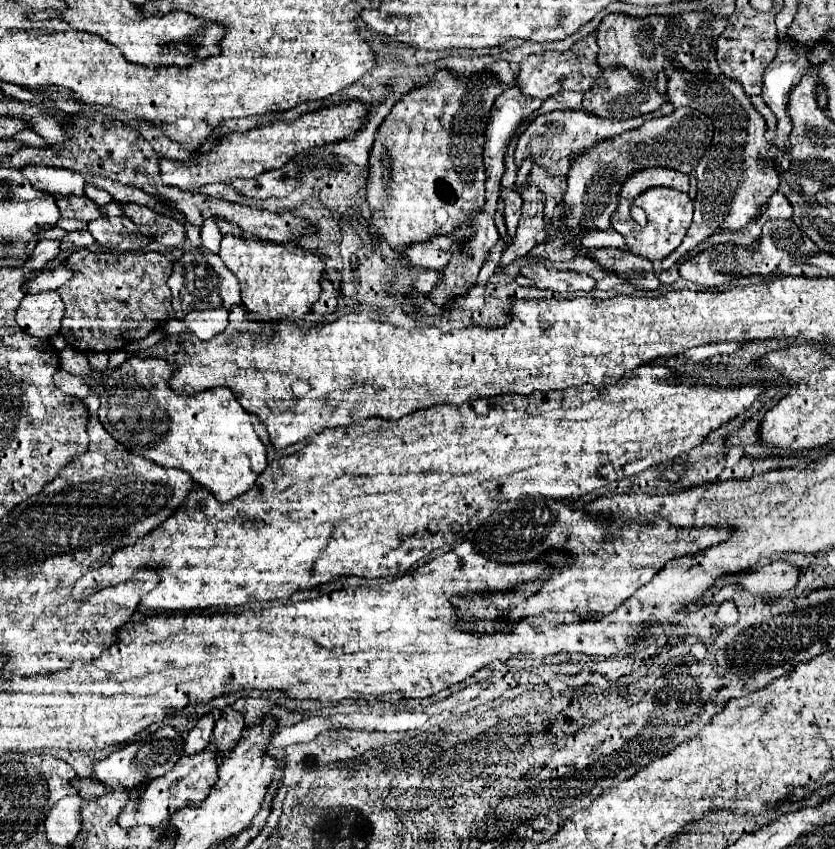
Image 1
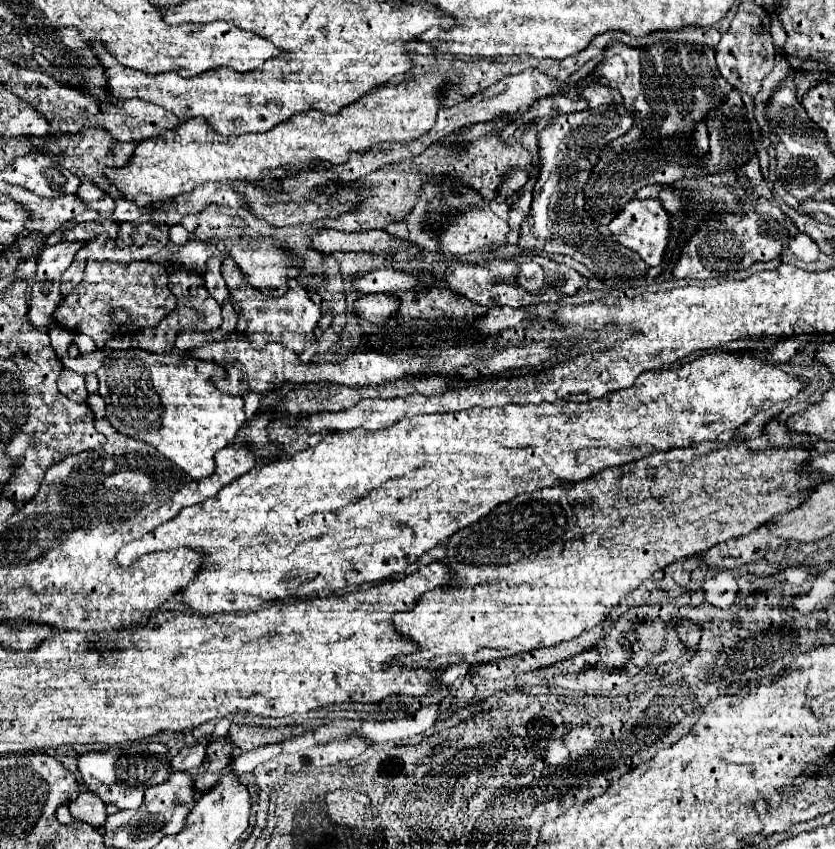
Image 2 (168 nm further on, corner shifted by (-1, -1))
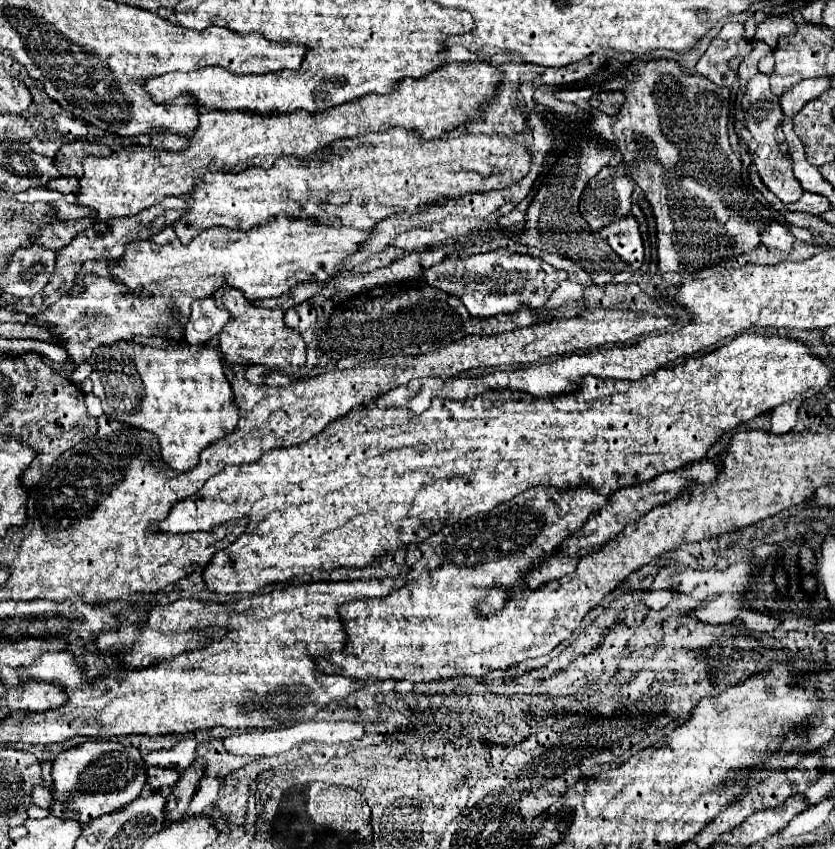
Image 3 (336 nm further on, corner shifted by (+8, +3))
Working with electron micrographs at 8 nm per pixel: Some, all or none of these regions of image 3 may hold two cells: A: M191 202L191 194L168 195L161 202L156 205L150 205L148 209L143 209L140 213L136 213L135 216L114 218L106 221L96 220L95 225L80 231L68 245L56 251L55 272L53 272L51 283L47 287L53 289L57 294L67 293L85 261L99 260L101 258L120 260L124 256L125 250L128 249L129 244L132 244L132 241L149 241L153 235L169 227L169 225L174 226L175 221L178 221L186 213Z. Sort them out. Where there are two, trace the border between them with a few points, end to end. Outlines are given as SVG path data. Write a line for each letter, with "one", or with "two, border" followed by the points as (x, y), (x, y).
A: one

